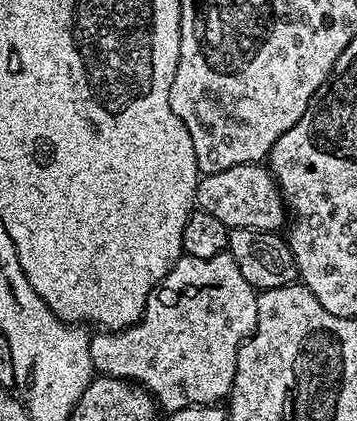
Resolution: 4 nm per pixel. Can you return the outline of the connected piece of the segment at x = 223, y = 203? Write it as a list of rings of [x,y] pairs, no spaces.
[[[262,163],[232,165],[220,173],[202,175],[194,194],[197,206],[212,213],[228,228],[256,229],[257,231],[281,232],[288,223],[288,208],[278,182],[270,174],[269,166]]]

